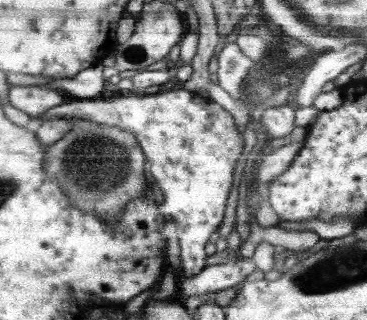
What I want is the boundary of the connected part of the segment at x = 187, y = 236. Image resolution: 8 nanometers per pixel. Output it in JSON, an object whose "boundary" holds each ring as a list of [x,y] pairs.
{"boundary":[[[161,90],[161,94],[155,96],[129,96],[129,92],[125,92],[125,96],[111,97],[109,100],[103,98],[99,100],[77,100],[77,102],[65,102],[45,111],[45,114],[39,116],[43,122],[53,120],[55,118],[75,118],[97,120],[101,124],[113,124],[119,128],[125,128],[129,132],[133,132],[137,136],[137,140],[141,140],[141,148],[145,148],[145,156],[149,156],[149,172],[155,178],[155,184],[159,186],[161,194],[163,194],[163,203],[161,210],[170,216],[173,216],[173,222],[177,224],[177,236],[180,244],[180,262],[179,271],[183,273],[185,282],[182,291],[189,296],[207,294],[208,292],[218,292],[223,289],[234,287],[250,277],[257,275],[258,271],[251,259],[235,259],[227,263],[216,264],[213,266],[203,266],[203,246],[209,240],[209,236],[215,232],[215,228],[219,228],[223,214],[225,214],[225,204],[227,204],[227,196],[231,192],[233,186],[233,174],[235,174],[235,166],[241,158],[243,152],[243,138],[241,132],[237,130],[231,114],[227,110],[223,110],[213,99],[201,98],[197,91],[181,90]]]}

